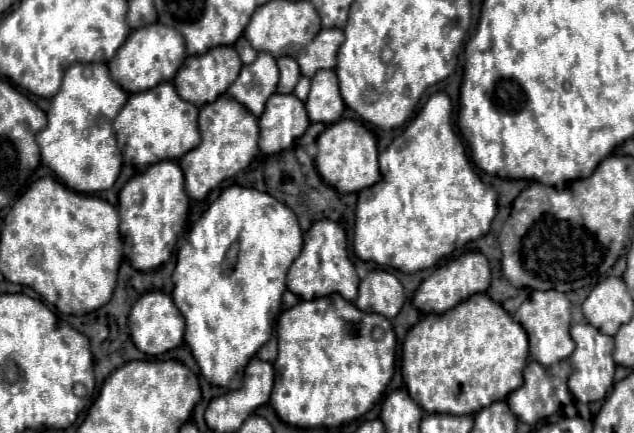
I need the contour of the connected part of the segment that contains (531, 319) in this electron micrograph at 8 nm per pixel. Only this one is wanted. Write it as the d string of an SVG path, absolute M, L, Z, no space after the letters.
M532 291L530 297L514 313L514 321L520 323L530 341L530 357L542 365L554 365L574 351L574 341L570 339L570 301L565 293L550 291Z

